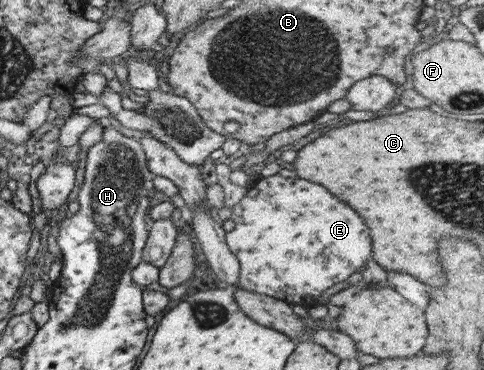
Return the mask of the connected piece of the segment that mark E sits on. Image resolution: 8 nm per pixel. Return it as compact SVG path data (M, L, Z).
M279 174L260 177L240 202L231 207L231 212L234 228L224 234L224 242L238 261L239 287L254 294L266 295L290 305L300 304L304 308L326 304L337 289L344 290L341 282L372 257L370 231L358 213L324 187L298 177L282 177Z

